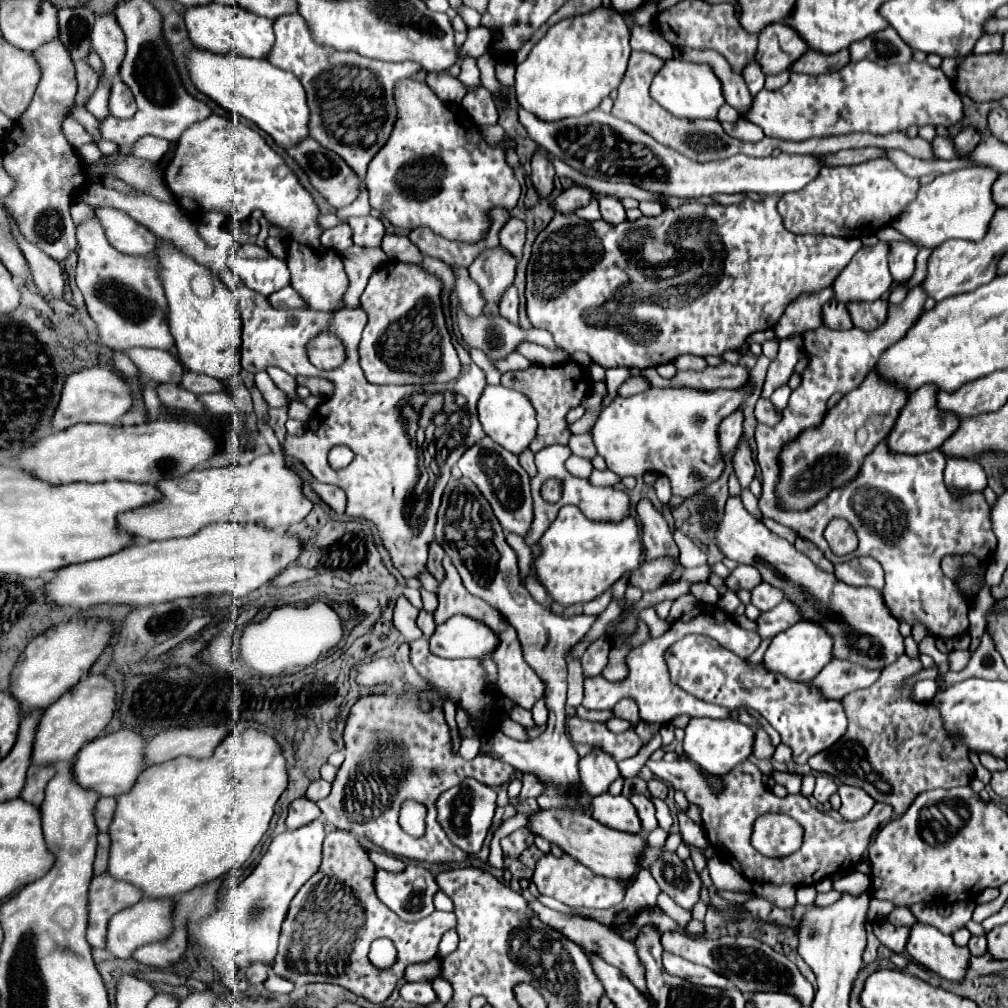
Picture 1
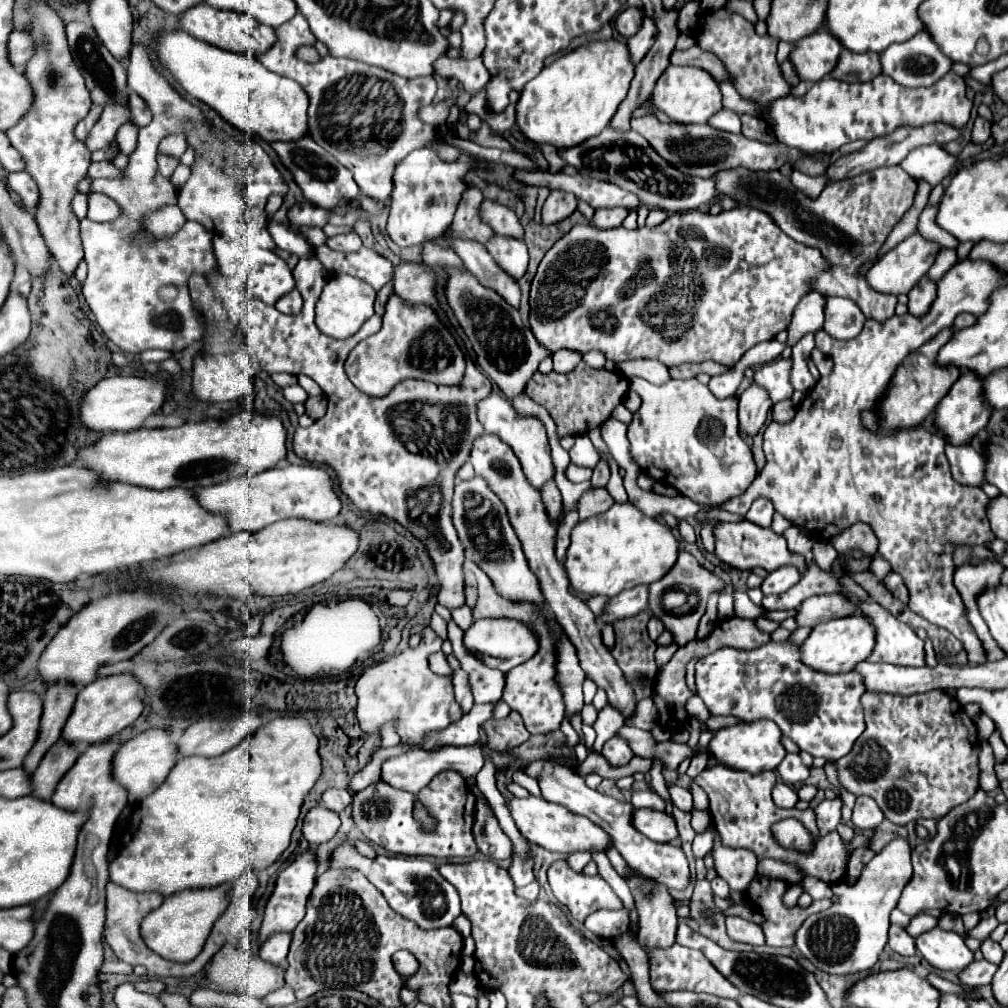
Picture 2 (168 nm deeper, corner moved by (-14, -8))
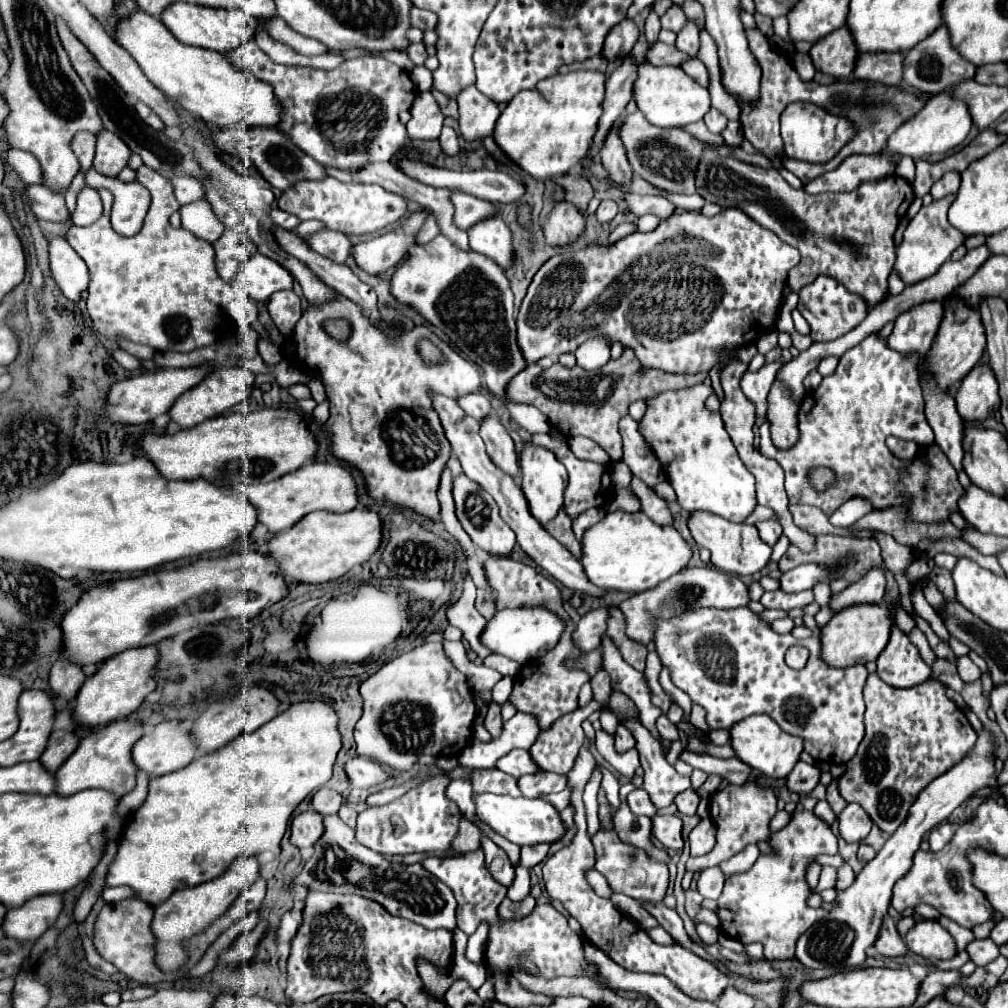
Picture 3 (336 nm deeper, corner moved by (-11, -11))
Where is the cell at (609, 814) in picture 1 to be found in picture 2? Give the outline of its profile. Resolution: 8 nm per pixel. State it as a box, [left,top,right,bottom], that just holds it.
[632,808,678,842]

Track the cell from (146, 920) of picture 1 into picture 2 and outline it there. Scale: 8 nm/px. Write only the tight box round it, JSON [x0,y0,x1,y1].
[142,884,230,964]

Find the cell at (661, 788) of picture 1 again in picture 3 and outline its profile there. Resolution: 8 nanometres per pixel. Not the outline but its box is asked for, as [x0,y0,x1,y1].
[675,789,699,815]

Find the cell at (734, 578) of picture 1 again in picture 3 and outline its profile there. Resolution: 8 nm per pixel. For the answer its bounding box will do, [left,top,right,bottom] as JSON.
[779,563,833,593]

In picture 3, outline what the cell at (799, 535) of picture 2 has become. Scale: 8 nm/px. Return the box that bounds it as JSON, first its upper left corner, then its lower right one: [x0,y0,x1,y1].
[813,581,831,607]

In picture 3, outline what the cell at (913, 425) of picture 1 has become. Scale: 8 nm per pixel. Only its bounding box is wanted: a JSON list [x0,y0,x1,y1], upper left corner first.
[955,363,999,423]

